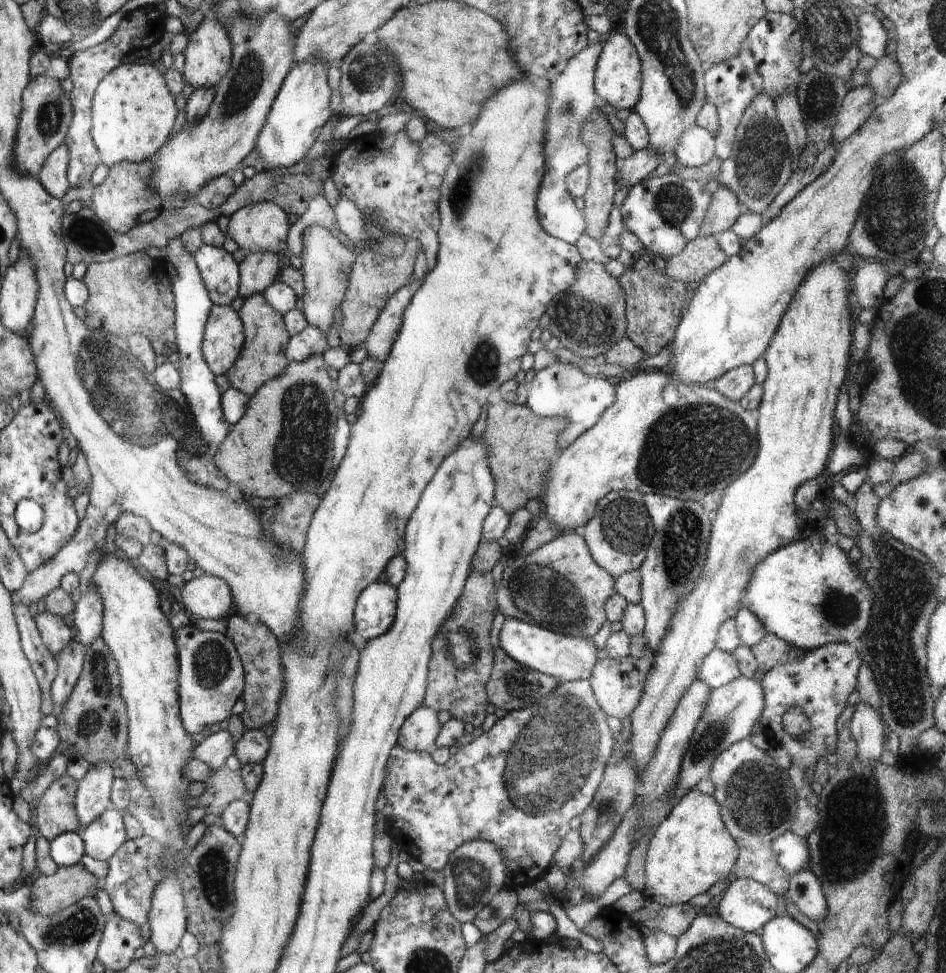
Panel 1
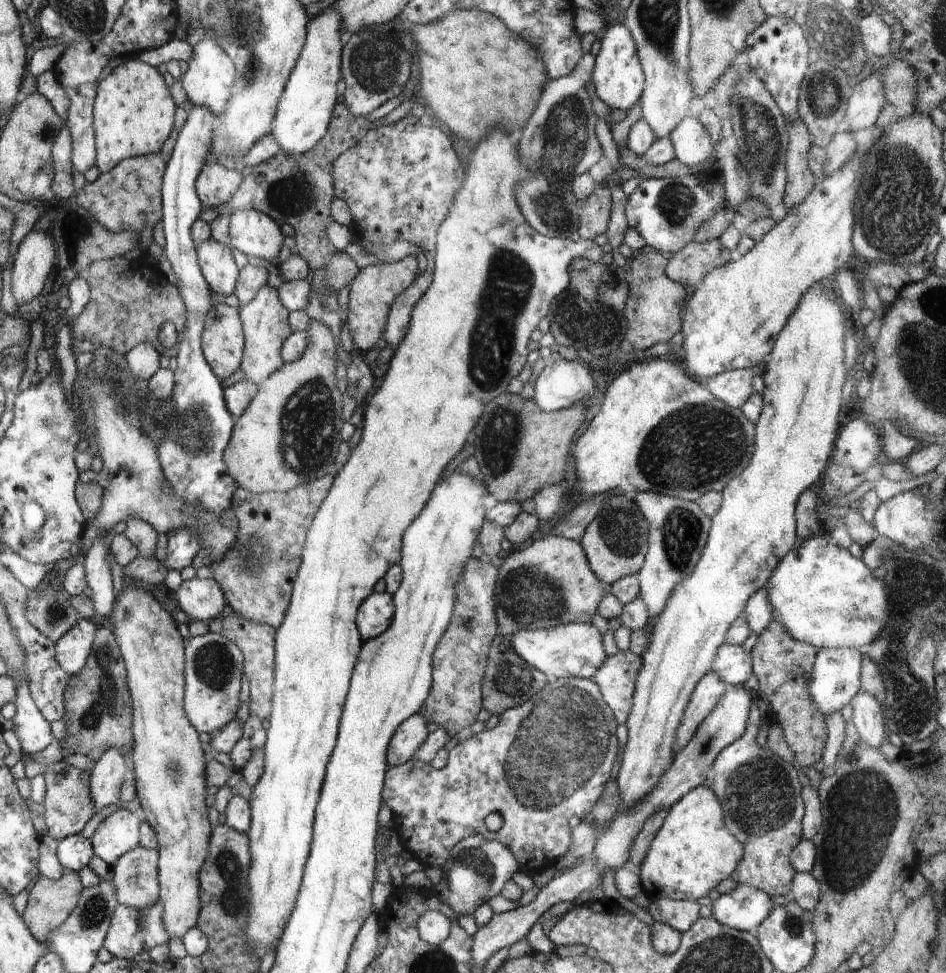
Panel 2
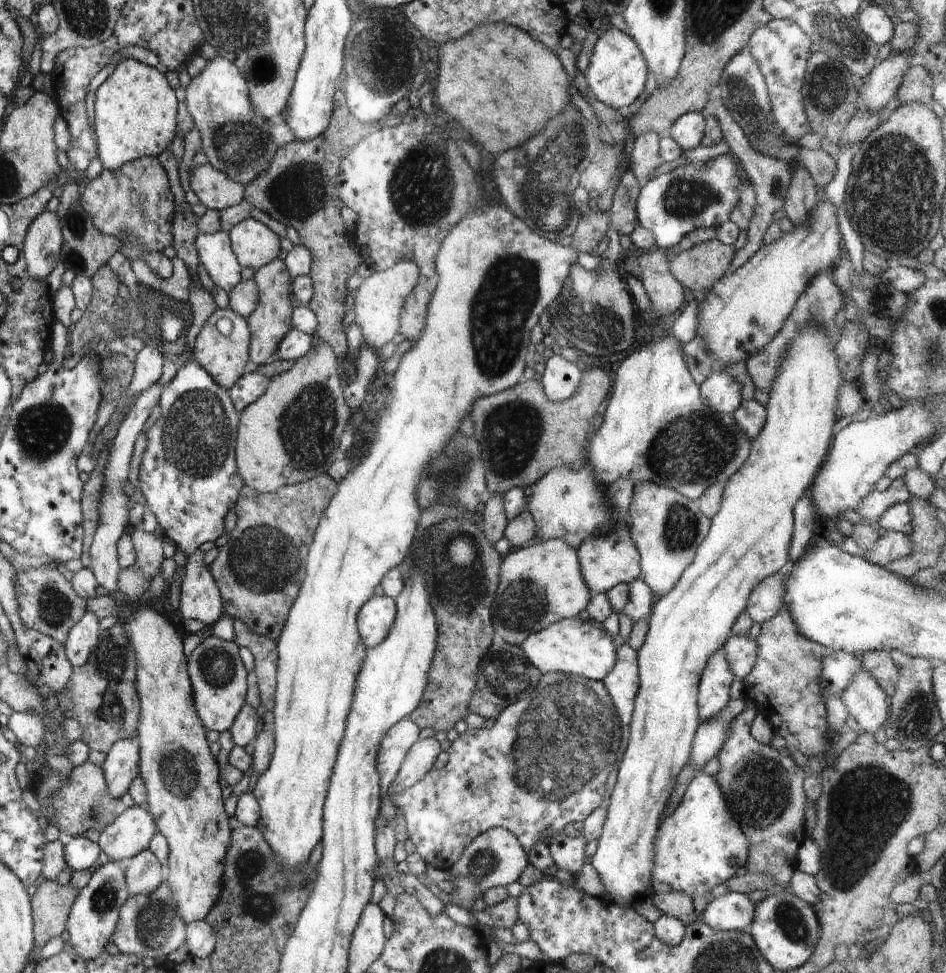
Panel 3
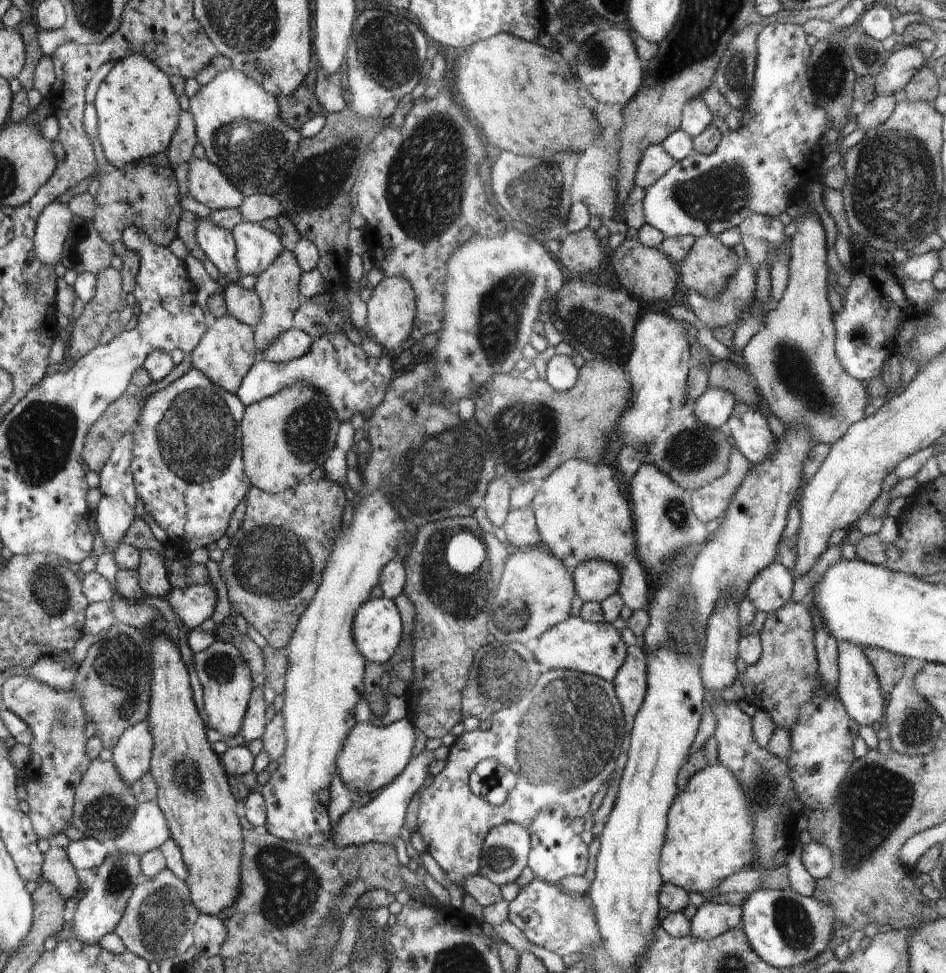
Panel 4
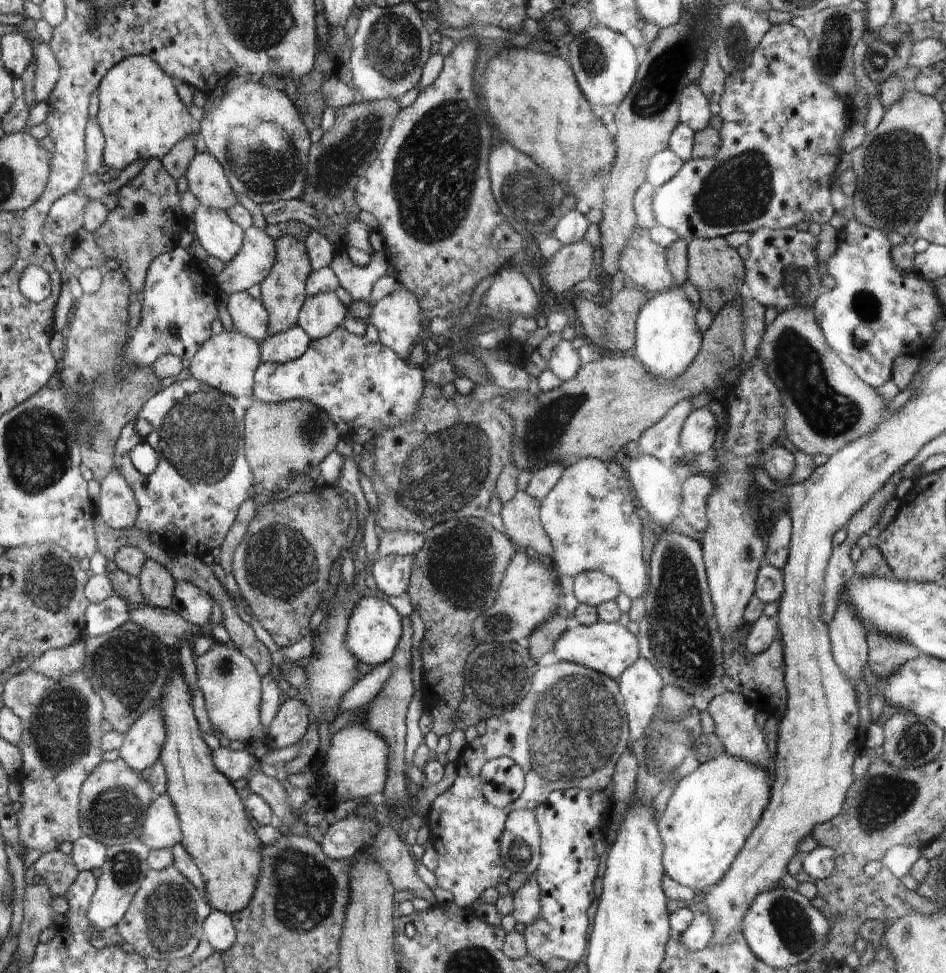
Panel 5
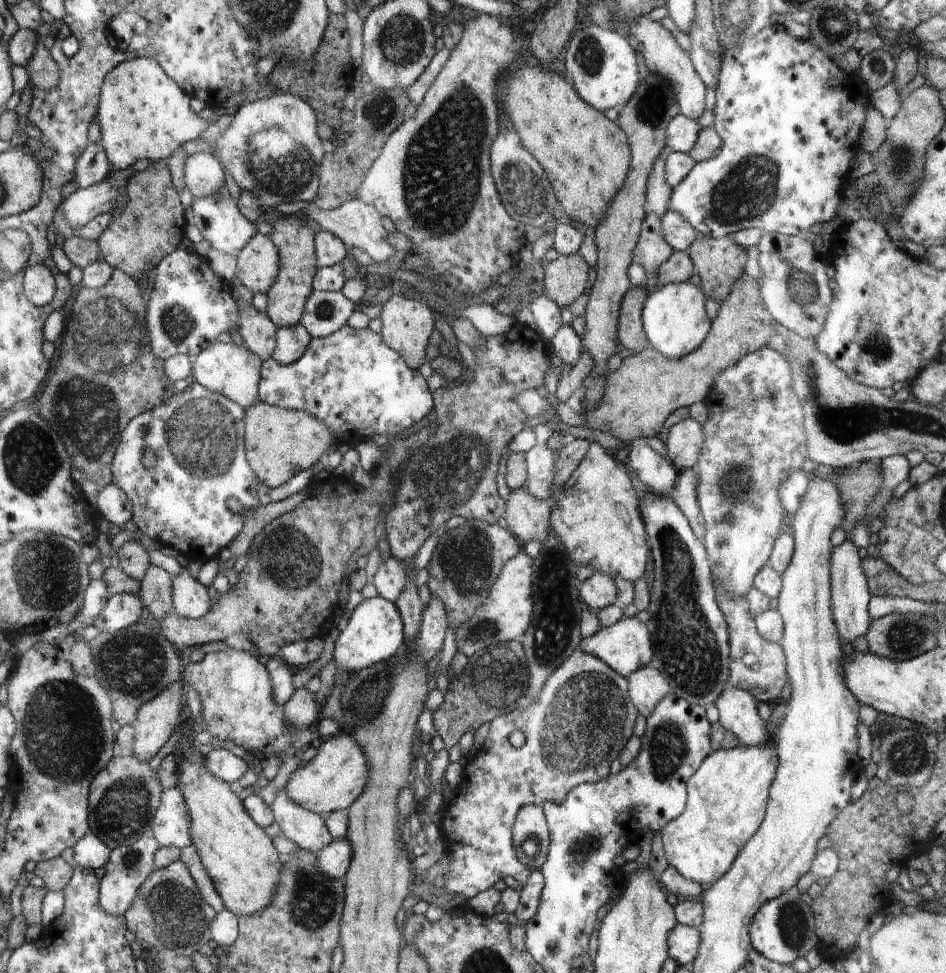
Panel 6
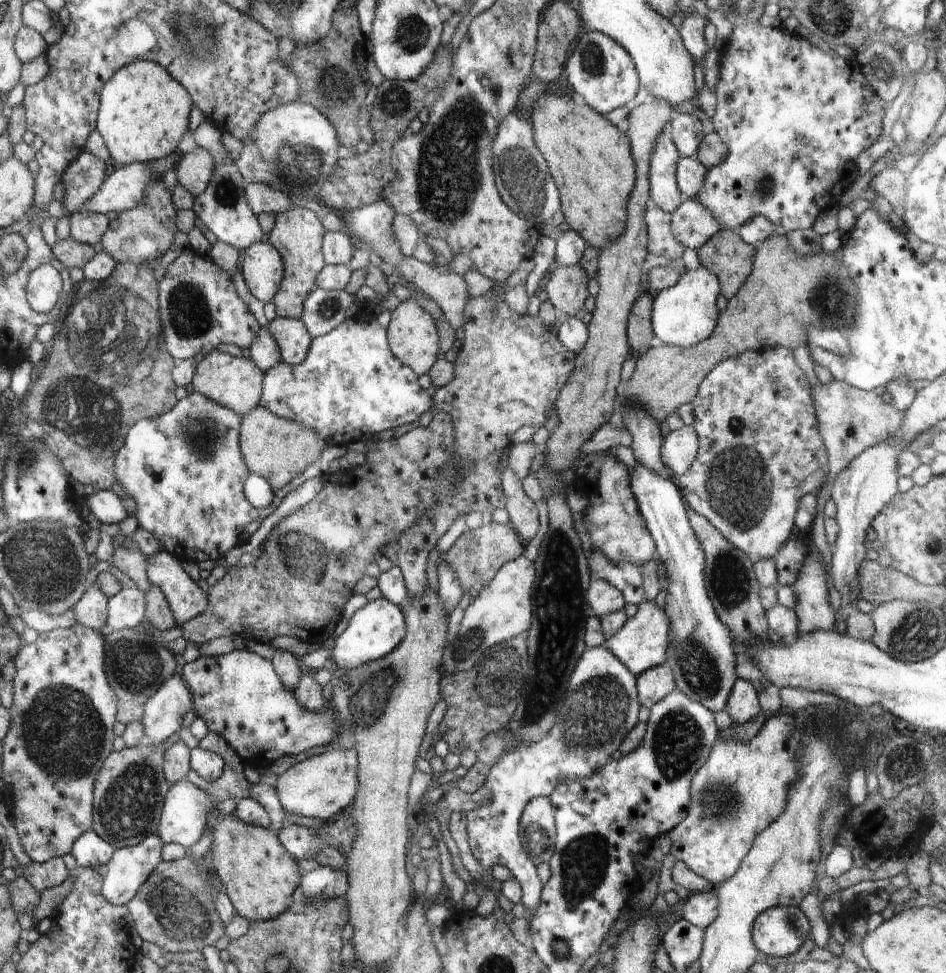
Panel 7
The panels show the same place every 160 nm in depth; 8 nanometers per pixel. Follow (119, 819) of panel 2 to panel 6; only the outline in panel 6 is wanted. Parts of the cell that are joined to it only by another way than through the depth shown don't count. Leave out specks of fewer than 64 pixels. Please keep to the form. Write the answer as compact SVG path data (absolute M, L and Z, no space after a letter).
M178 785L163 790L162 804L151 822L151 829L152 836L162 847L175 846L181 849L193 844L190 811L183 790Z

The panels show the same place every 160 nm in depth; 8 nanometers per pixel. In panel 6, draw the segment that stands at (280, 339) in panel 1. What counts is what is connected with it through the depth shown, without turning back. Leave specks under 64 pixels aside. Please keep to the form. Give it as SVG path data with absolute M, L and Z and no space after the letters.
M276 215L273 221L274 230L269 237L278 249L279 271L274 284L267 292L267 315L277 327L291 327L298 325L302 320L303 314L306 312L307 298L314 292L315 274L318 272L315 233L306 225L305 219L298 216Z

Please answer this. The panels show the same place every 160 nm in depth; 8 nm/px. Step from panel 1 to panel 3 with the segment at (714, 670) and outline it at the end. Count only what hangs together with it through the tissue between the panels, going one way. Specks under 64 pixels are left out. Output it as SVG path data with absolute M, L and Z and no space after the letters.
M749 636L728 637L723 644L727 661L736 678L744 678L755 665L757 659L757 641Z

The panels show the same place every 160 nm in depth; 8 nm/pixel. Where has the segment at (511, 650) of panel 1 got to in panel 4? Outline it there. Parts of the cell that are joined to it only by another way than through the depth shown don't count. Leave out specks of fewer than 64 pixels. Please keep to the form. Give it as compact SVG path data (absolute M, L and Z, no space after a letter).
M569 617L564 622L552 626L538 638L538 646L534 651L538 661L546 669L573 669L583 674L601 677L613 683L618 670L627 658L627 646L620 637L620 631L612 623L586 622L581 617Z

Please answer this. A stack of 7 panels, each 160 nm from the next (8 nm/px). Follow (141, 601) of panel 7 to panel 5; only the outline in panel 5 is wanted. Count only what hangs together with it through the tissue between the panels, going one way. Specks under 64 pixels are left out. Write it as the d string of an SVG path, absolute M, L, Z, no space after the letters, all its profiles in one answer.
M112 594L102 602L92 603L87 610L86 637L111 633L131 618L131 604L119 595Z

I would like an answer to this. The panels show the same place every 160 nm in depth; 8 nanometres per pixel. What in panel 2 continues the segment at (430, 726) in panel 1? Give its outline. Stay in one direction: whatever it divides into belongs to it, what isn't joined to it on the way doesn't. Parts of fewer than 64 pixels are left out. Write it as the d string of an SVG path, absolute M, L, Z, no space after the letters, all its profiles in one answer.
M416 713L408 717L396 730L388 745L387 763L390 767L397 767L413 758L416 750L429 735L428 723Z

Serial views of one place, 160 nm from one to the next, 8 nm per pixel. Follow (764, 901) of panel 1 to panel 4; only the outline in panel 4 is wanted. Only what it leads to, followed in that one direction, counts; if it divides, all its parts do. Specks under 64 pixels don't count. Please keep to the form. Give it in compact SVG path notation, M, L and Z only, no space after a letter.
M706 902L691 920L691 934L704 941L713 940L726 931L740 927L742 907Z

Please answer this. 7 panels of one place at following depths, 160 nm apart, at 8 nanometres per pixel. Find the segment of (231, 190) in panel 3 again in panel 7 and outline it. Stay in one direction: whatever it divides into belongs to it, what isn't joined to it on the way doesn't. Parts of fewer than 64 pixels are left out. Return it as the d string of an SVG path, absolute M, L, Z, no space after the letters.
M197 147L193 152L181 155L175 163L177 181L194 197L200 197L214 176L215 163L211 151Z

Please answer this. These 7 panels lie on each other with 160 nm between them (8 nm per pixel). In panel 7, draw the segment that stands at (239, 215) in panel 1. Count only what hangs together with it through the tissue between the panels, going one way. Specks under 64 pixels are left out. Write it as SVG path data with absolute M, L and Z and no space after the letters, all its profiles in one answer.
M257 242L245 250L242 272L248 290L260 302L273 302L285 273L280 253L270 242Z

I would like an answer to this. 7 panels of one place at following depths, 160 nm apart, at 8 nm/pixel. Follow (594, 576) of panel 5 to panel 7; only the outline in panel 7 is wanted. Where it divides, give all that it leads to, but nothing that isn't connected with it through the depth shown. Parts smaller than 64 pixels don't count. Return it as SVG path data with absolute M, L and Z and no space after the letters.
M602 579L590 582L586 598L591 609L598 617L618 612L624 609L626 603L623 594Z

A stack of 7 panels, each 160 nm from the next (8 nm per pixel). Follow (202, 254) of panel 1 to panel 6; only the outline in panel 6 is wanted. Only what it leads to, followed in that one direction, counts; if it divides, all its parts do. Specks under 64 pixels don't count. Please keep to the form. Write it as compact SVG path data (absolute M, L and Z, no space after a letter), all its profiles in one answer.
M226 184L210 196L194 198L191 207L194 213L194 224L200 230L203 240L208 241L210 247L214 247L220 252L237 257L256 234L256 226L239 209L238 199L230 195Z

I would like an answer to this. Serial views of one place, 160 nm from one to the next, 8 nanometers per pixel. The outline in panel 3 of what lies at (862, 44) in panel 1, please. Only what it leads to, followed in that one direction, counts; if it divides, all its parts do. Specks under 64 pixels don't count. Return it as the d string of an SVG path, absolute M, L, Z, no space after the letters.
M870 2L860 10L857 20L863 31L880 47L889 42L895 29L885 5Z

